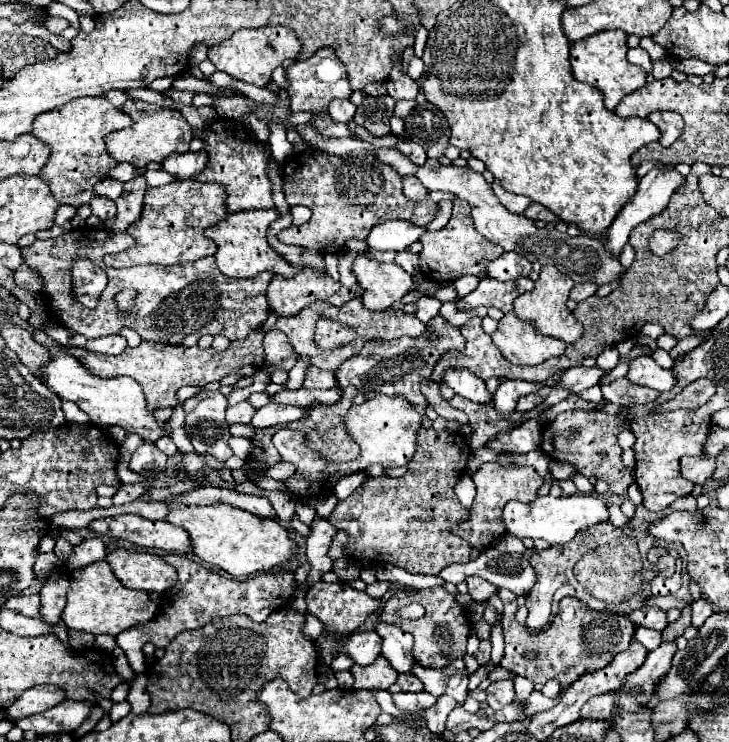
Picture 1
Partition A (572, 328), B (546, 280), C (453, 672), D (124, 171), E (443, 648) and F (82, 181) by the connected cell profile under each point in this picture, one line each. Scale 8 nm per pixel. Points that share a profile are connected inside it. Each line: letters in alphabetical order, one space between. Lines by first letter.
A B
C
D
E
F

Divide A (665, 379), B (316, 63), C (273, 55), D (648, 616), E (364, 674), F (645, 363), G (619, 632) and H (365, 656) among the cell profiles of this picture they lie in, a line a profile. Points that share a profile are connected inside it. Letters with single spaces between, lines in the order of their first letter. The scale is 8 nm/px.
A F
B
C
D
E
G
H

